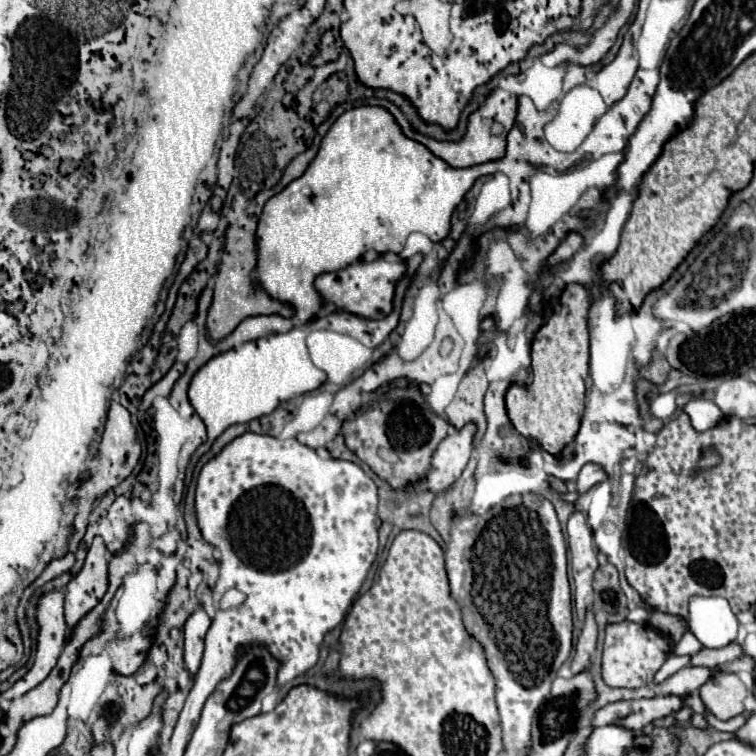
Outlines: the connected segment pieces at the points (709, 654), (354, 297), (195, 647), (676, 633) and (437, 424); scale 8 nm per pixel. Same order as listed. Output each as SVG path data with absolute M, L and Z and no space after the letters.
M733 641L721 649L701 649L697 655L691 657L691 665L703 665L703 667L715 667L733 661L735 657L743 655L743 647Z
M375 259L371 263L355 261L339 271L323 273L315 279L315 287L321 293L323 301L333 301L339 309L345 309L353 315L365 315L371 319L383 319L393 311L393 297L395 297L395 285L399 279L405 277L405 263L403 261L385 261Z
M197 609L185 623L185 667L189 675L195 679L201 659L203 659L203 649L205 649L205 635L211 627L211 619L203 609Z
M651 611L651 625L657 627L659 631L665 631L667 635L671 635L673 641L679 641L681 635L687 631L687 623L681 617L673 617L661 611Z
M415 385L391 391L367 413L355 415L353 419L343 423L347 447L357 453L357 457L393 489L405 489L409 481L421 479L429 471L431 455L435 453L439 441L447 437L447 429L449 423L427 409Z

